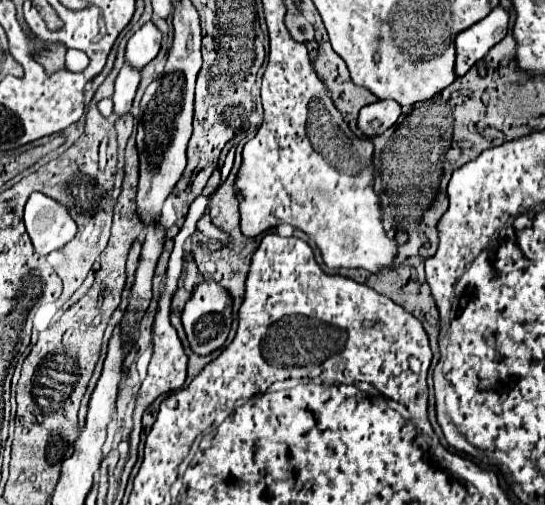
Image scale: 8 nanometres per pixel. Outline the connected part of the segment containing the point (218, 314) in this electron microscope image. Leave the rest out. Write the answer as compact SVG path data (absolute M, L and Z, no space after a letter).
M198 281L194 285L192 297L182 309L182 325L194 353L208 355L220 349L232 327L232 297L216 281Z

